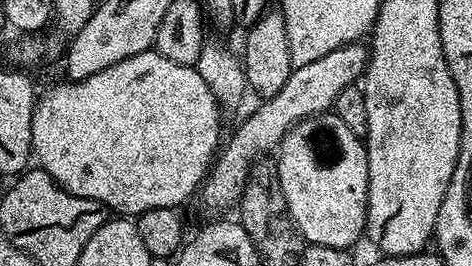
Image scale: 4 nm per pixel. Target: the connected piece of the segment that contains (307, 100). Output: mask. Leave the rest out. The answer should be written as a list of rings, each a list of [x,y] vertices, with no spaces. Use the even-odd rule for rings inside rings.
[[[348,42],[346,45],[328,52],[328,56],[320,56],[320,60],[312,60],[312,64],[295,66],[290,71],[284,88],[280,88],[280,92],[276,92],[276,96],[259,101],[257,103],[259,106],[235,128],[234,135],[230,139],[228,139],[229,137],[225,139],[220,153],[210,167],[210,173],[206,175],[200,187],[200,198],[202,194],[203,204],[210,210],[226,210],[229,206],[237,207],[255,163],[259,159],[265,159],[271,152],[277,151],[278,147],[282,145],[284,136],[297,122],[303,122],[305,118],[311,118],[317,114],[327,113],[333,107],[336,98],[340,96],[340,92],[344,92],[344,88],[355,85],[365,75],[367,57],[368,50],[362,42]]]

